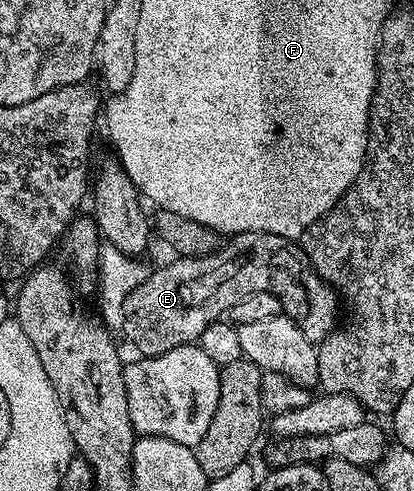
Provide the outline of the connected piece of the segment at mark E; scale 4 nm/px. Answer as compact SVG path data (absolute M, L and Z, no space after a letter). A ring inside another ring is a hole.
M244 232L243 234L235 234L227 237L225 241L219 245L217 250L214 250L208 256L196 256L195 258L183 258L181 256L173 259L175 262L170 262L167 266L162 266L159 270L156 268L151 269L147 276L139 287L136 287L134 291L128 295L126 303L124 304L124 324L121 328L121 333L126 334L126 338L135 346L139 351L139 355L151 358L157 354L163 354L168 352L172 348L180 348L181 346L189 346L197 343L201 339L204 328L208 328L208 324L219 321L230 309L232 309L237 302L244 300L244 296L248 296L252 292L272 292L272 296L276 296L280 300L282 305L282 314L285 317L293 320L295 324L304 332L304 336L312 343L322 342L333 334L336 327L339 325L338 322L338 302L340 306L340 295L333 286L323 282L322 277L314 270L314 265L306 259L306 255L302 253L301 245L295 244L291 239L281 238L275 234L269 234L268 232Z

